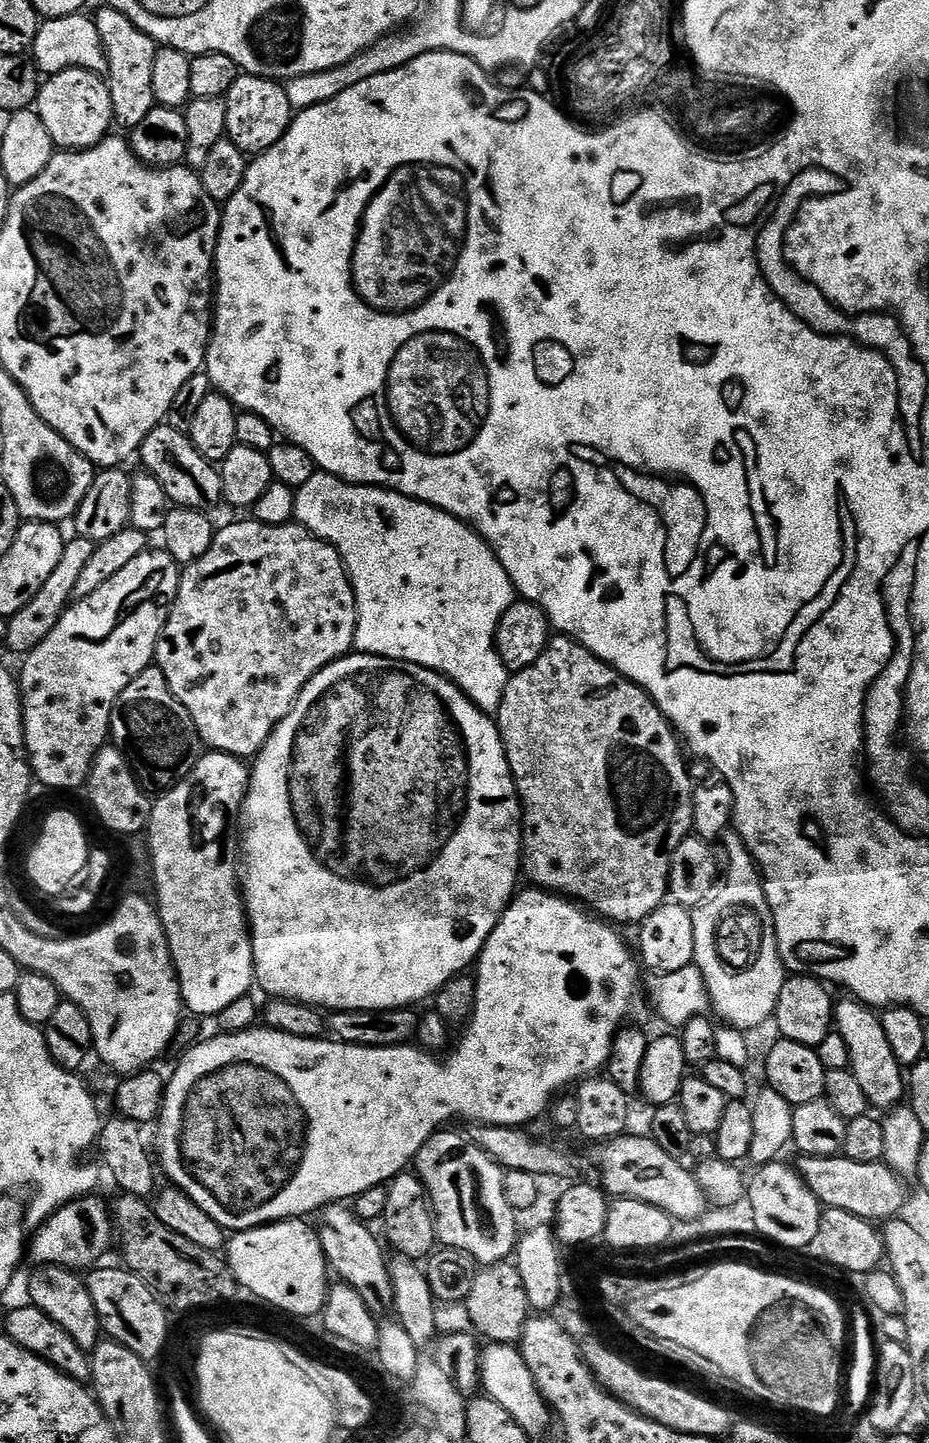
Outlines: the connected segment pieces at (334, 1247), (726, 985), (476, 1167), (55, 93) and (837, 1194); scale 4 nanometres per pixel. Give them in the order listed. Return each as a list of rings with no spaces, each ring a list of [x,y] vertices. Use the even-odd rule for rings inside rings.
[[[337,1202],[328,1205],[319,1213],[318,1231],[324,1257],[328,1260],[328,1267],[336,1272],[341,1281],[349,1284],[366,1302],[366,1306],[373,1314],[389,1311],[392,1308],[392,1283],[388,1266],[389,1257],[384,1257],[385,1245],[381,1237],[371,1232],[369,1225],[356,1215],[355,1211],[347,1203]],[[381,1244],[381,1245],[380,1245]],[[384,1247],[384,1248],[383,1248]]]
[[[702,910],[693,911],[691,918],[694,926],[693,965],[701,970],[713,1011],[718,1012],[719,1016],[738,1029],[738,1032],[750,1030],[773,1017],[778,996],[788,977],[787,968],[778,950],[776,928],[771,924],[765,925],[762,938],[762,948],[768,948],[768,940],[772,940],[772,956],[763,956],[760,953],[746,970],[734,972],[725,966],[718,954],[717,934],[721,931],[724,918],[707,915]]]
[[[437,1130],[422,1146],[422,1150],[414,1161],[414,1171],[423,1184],[428,1185],[428,1194],[432,1201],[432,1213],[436,1215],[436,1239],[443,1247],[462,1250],[476,1259],[477,1265],[487,1266],[507,1261],[515,1253],[518,1243],[516,1220],[518,1213],[506,1202],[504,1189],[505,1170],[496,1163],[495,1158],[489,1156],[486,1150],[475,1143],[471,1135],[463,1136],[452,1130]],[[450,1204],[458,1212],[464,1212],[470,1218],[474,1208],[478,1212],[485,1212],[492,1226],[450,1226]]]
[[[81,68],[47,77],[36,95],[34,111],[42,118],[42,126],[46,126],[46,134],[50,134],[53,145],[60,150],[92,148],[109,135],[108,127],[114,124],[112,99],[105,77]]]
[[[804,1156],[798,1171],[824,1208],[846,1210],[863,1220],[887,1222],[899,1217],[908,1200],[905,1181],[894,1169],[881,1162],[854,1162],[849,1156]]]

